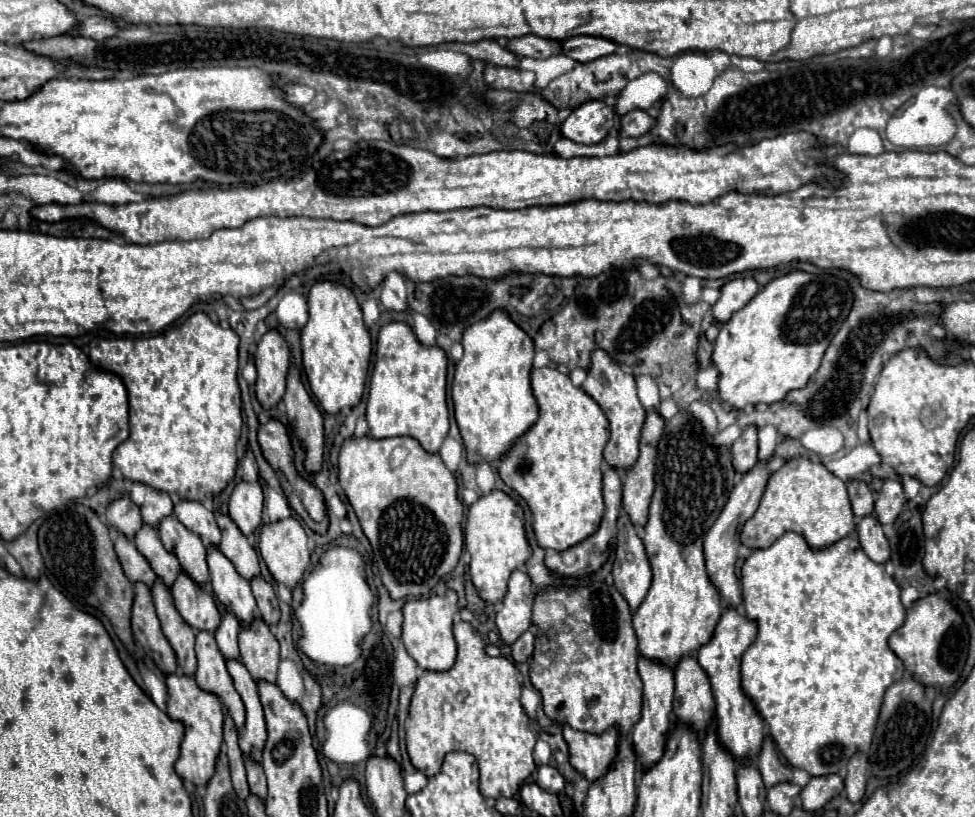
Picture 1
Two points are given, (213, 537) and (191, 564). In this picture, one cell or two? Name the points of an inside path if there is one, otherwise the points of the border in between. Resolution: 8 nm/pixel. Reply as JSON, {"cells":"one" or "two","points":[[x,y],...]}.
{"cells":"two","points":[[174,516],[189,531],[198,535],[206,547]]}

